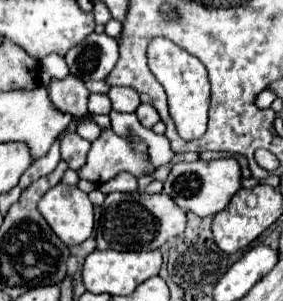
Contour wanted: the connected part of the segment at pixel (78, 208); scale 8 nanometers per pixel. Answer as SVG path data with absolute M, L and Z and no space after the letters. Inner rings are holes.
M58 183L38 203L38 211L60 237L62 243L78 245L86 241L94 227L94 207L76 185Z

